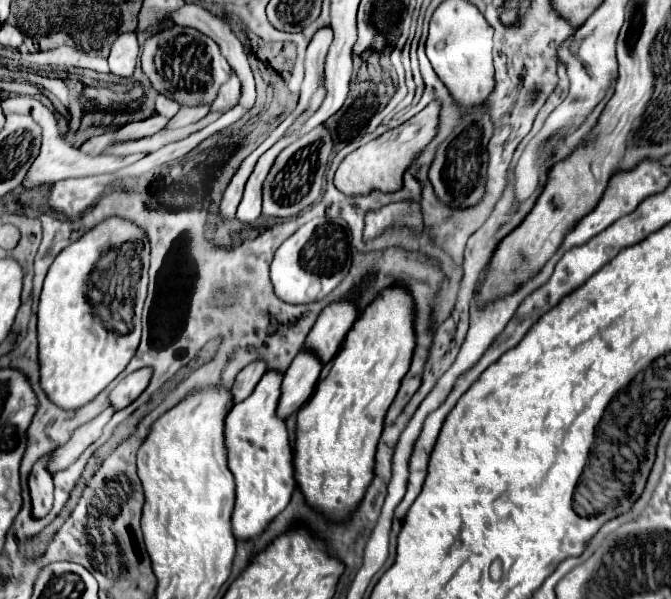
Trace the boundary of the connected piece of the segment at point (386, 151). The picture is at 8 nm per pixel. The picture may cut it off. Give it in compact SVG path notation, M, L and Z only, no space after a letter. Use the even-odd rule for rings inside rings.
M435 99L423 111L419 111L409 121L405 121L403 125L385 131L377 139L373 139L373 141L365 143L363 147L355 149L353 153L349 153L341 161L341 165L335 173L335 187L347 195L359 195L359 193L365 193L371 189L381 189L381 191L401 189L403 173L407 171L407 167L411 167L411 163L421 155L421 151L437 135L439 111L441 111L441 101Z

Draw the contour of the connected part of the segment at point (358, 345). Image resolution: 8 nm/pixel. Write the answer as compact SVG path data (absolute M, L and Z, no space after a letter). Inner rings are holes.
M395 283L381 289L353 323L337 355L323 365L313 395L297 413L297 441L293 459L295 479L307 503L325 513L331 521L349 519L349 513L357 507L361 495L365 495L365 487L369 487L373 479L375 447L383 431L383 419L399 391L401 379L409 371L415 345L415 301L407 287Z

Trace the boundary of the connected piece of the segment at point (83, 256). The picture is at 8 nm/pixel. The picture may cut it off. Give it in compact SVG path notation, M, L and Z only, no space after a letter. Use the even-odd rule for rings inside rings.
M113 215L65 247L49 267L37 311L41 387L61 409L77 409L89 403L127 367L137 351L141 309L147 295L147 277L143 277L147 255L143 245L147 245L145 231L131 219ZM99 259L101 263L97 263ZM95 265L97 271L93 271ZM93 299L109 305L111 313L99 315L103 323L93 313Z

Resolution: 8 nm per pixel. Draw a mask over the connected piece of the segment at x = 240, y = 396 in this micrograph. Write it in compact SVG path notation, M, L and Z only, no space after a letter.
M257 359L257 361L249 363L249 367L245 367L245 369L237 375L237 379L235 379L235 383L233 383L233 389L231 389L231 391L233 391L233 397L235 397L235 403L247 399L247 397L253 393L255 385L257 385L259 379L263 377L265 369L267 369L265 361L263 361L263 359Z

